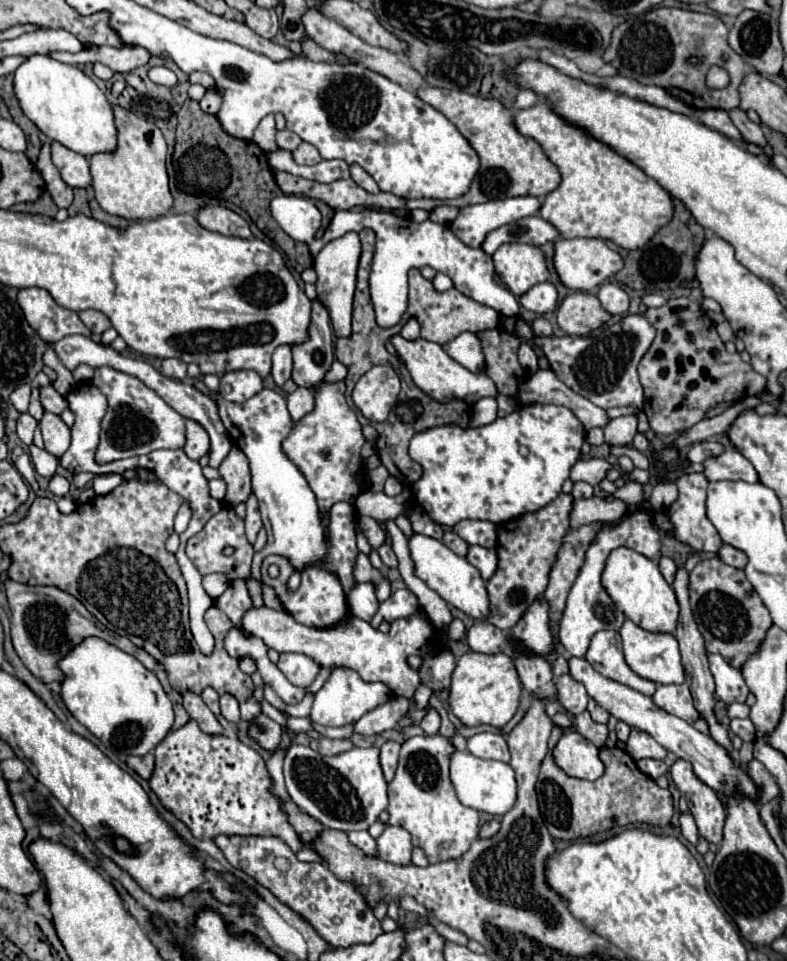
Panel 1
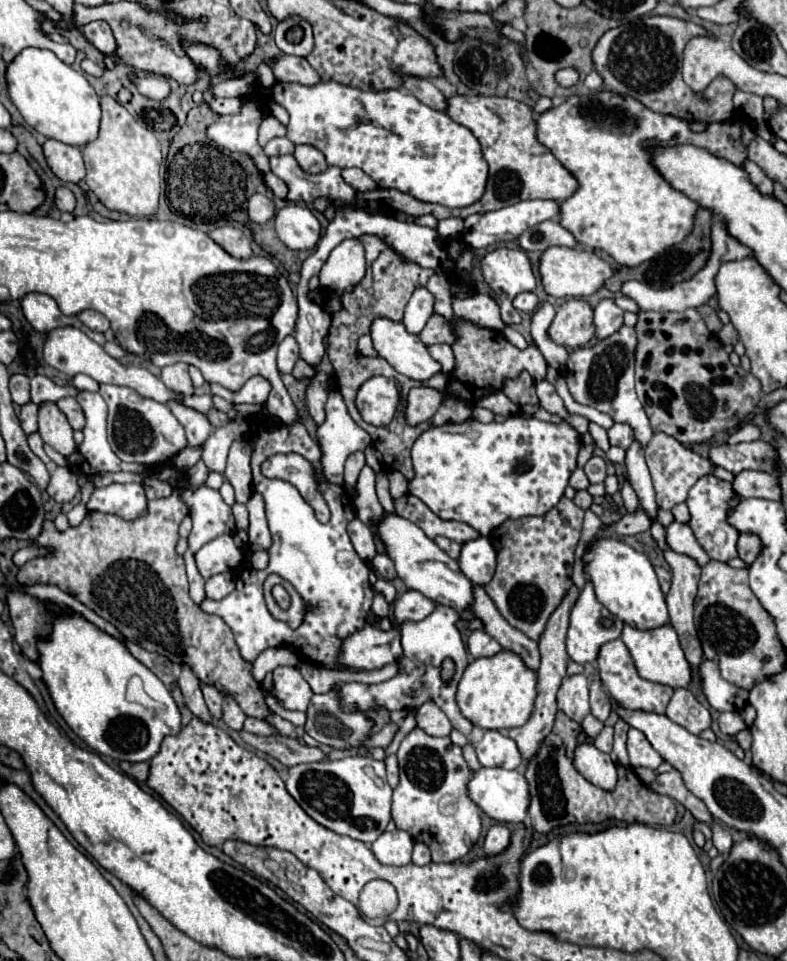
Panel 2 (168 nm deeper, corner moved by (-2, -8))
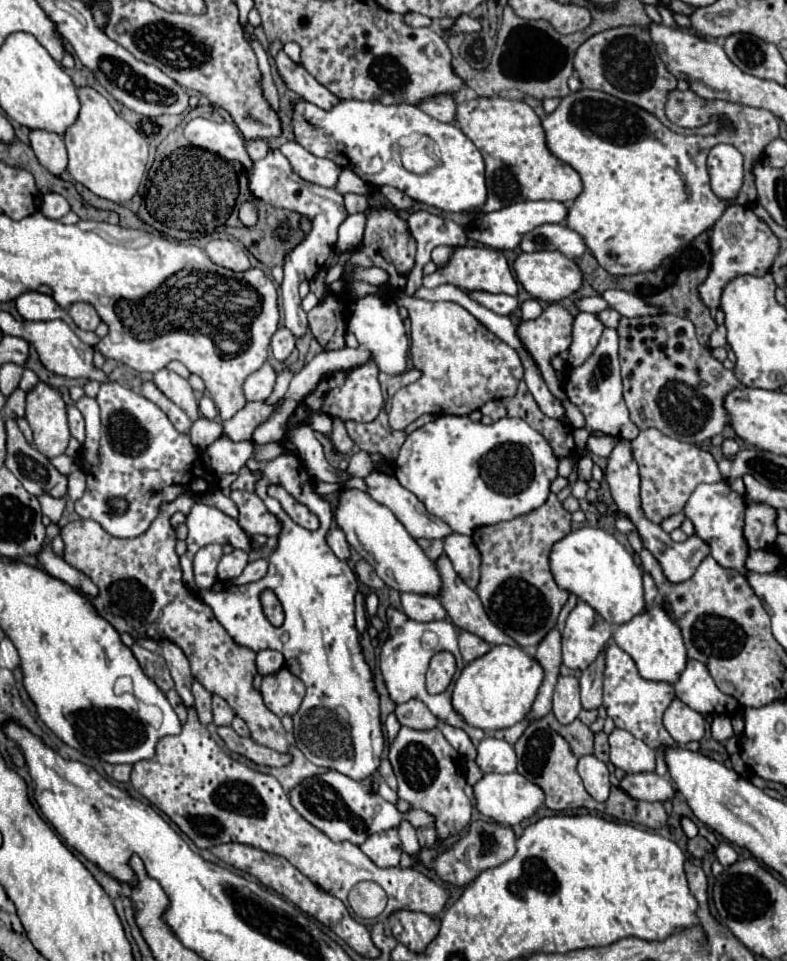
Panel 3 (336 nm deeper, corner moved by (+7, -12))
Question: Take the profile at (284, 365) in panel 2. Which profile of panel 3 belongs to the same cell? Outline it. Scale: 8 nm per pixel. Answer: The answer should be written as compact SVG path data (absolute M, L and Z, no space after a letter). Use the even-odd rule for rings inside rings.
M285 326L279 328L273 338L271 338L271 348L273 348L273 354L279 362L285 362L285 358L293 352L295 348L295 336L291 334L291 330L287 330Z

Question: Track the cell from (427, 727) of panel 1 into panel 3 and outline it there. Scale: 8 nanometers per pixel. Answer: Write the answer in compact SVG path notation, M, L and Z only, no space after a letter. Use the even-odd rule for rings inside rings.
M419 700L399 704L395 708L395 714L397 714L397 720L403 726L409 726L409 728L415 728L415 730L431 730L431 728L437 726L437 718Z

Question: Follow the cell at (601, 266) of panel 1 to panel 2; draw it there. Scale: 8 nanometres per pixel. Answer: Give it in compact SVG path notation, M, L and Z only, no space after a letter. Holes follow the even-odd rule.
M552 246L544 250L540 258L540 274L542 274L542 284L546 294L556 298L586 298L594 294L614 274L614 270L606 260L596 256L592 250Z

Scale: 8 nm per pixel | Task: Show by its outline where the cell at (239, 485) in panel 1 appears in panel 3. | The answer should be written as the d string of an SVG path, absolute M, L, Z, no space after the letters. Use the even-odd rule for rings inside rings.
M221 436L207 446L205 454L217 474L239 472L253 456L253 442L231 442L227 436Z

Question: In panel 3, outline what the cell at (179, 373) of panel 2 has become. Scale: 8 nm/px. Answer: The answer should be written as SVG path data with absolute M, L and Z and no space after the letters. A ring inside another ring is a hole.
M163 368L153 374L153 382L169 400L173 400L181 410L185 410L185 414L191 420L199 418L199 408L197 408L197 402L193 396L193 388L189 386L189 382L185 378Z

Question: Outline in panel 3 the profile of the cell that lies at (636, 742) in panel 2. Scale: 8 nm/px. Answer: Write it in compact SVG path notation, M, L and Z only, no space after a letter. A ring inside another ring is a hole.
M615 728L609 734L609 746L609 760L627 774L655 770L655 752L645 742L637 740L631 732Z

